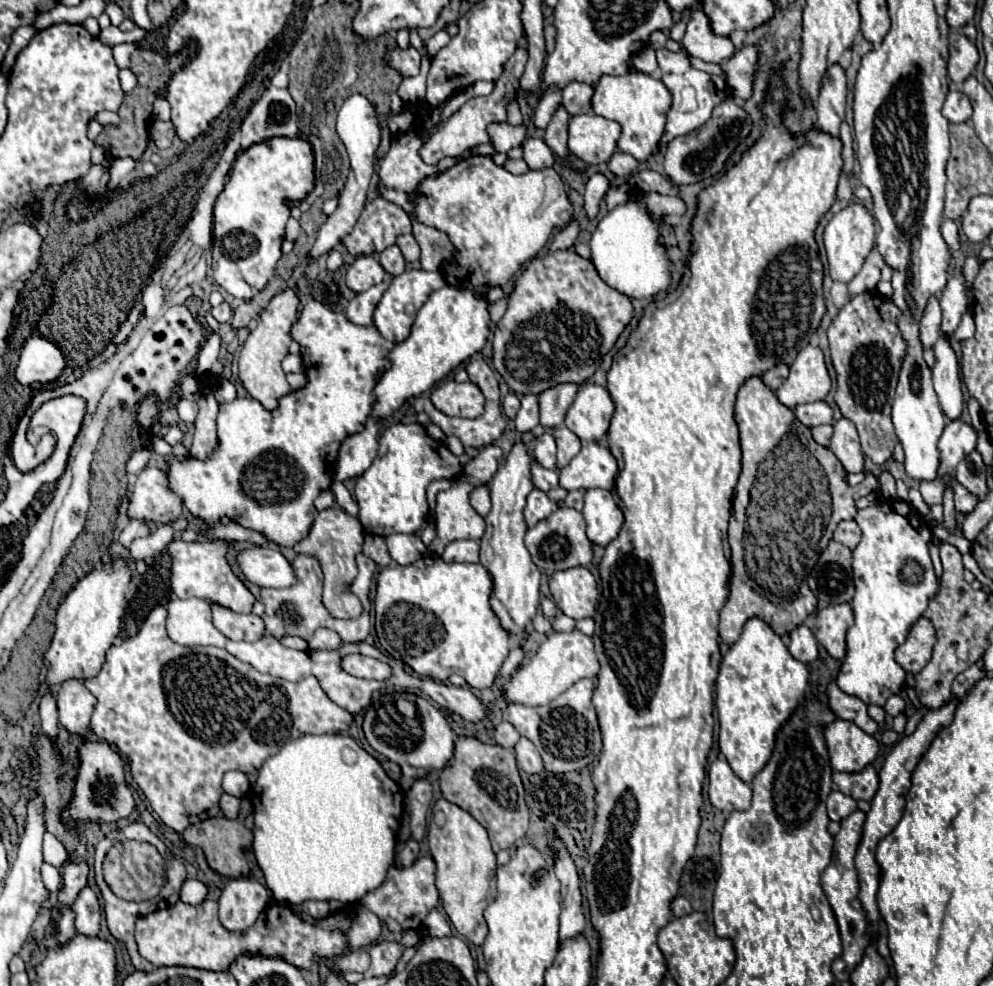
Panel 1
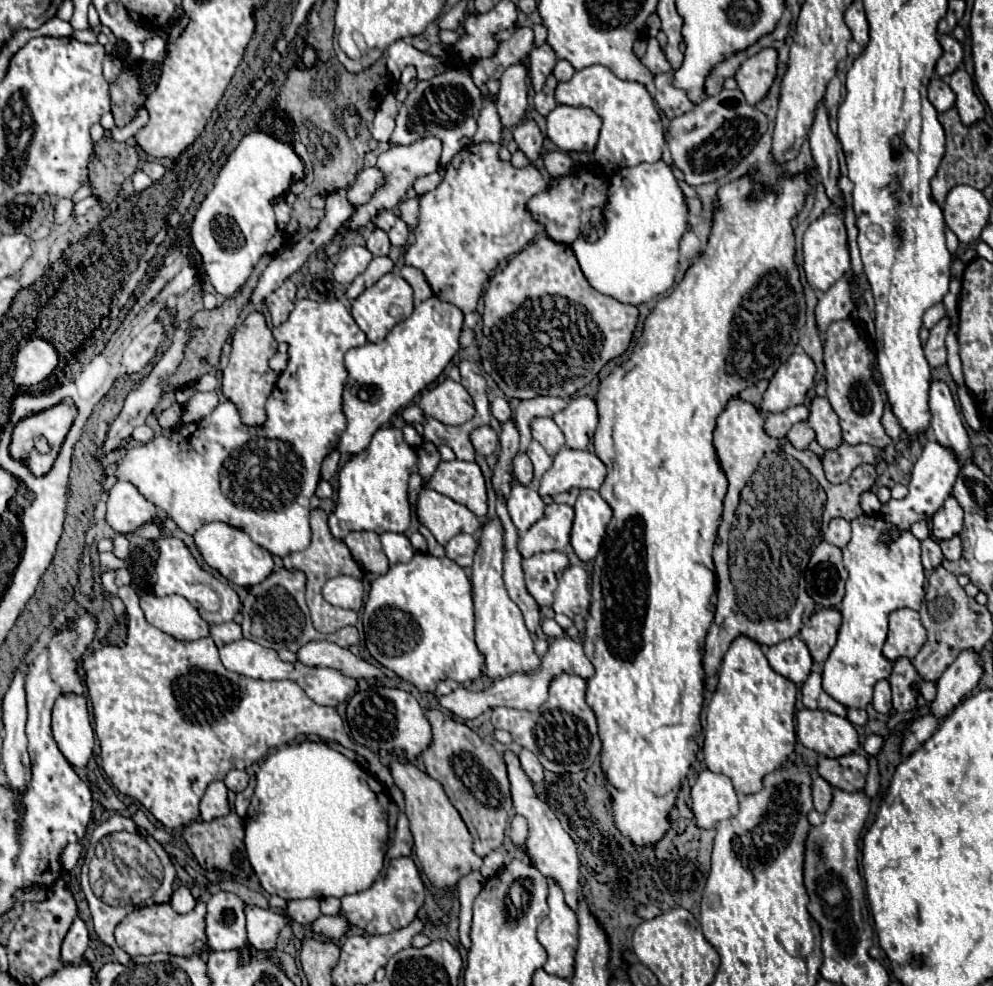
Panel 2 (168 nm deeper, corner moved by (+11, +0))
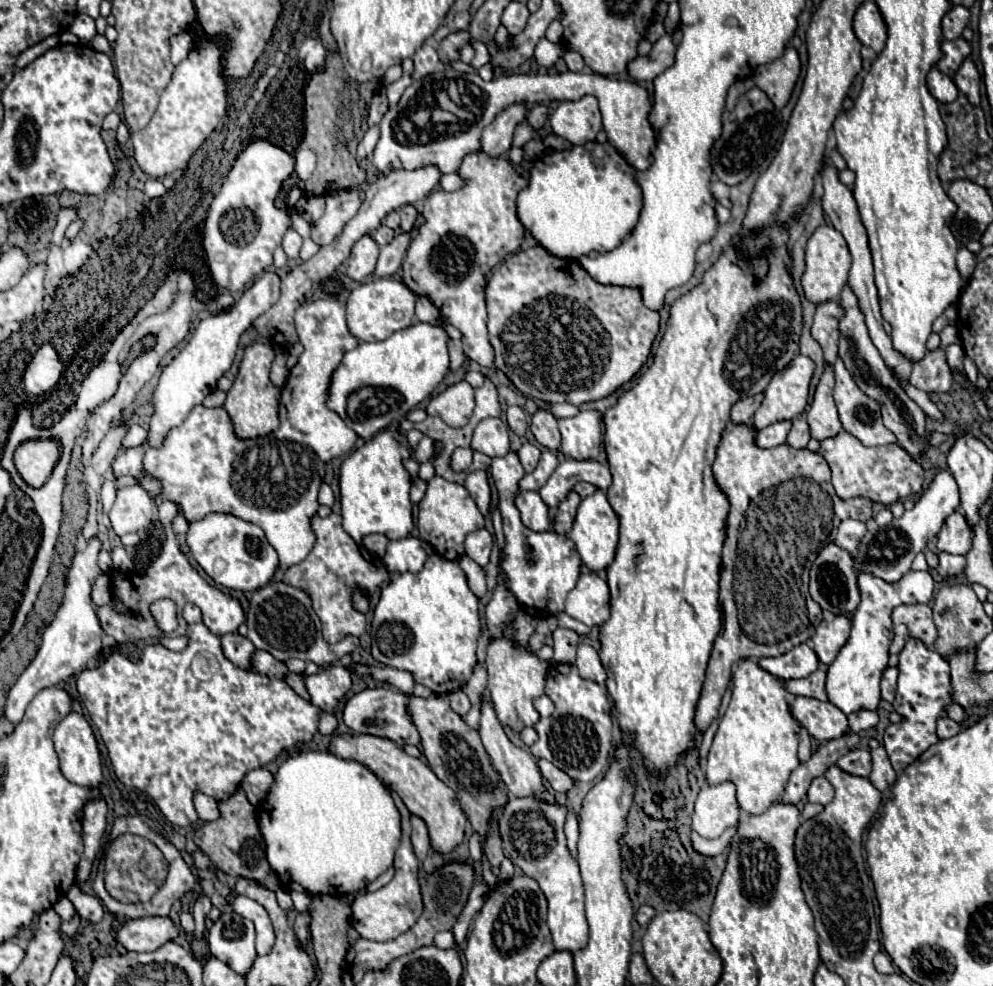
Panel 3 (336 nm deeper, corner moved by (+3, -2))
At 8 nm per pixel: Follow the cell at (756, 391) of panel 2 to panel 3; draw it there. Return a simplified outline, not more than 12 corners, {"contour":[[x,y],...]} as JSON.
{"contour":[[765,395],[737,401],[731,409],[733,423],[749,423]]}

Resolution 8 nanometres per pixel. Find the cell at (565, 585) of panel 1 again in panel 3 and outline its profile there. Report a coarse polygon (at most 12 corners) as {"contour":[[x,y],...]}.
{"contour":[[583,571],[565,613],[593,627],[609,619],[609,587]]}

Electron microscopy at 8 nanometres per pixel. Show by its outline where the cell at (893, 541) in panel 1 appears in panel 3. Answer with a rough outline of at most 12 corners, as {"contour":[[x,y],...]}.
{"contour":[[861,571],[851,637],[827,669],[829,701],[875,711],[891,611],[929,603],[929,571]]}

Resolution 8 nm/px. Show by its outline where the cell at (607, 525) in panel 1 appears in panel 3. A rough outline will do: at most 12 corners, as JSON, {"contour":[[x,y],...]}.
{"contour":[[603,491],[585,497],[569,539],[589,571],[615,557],[619,517]]}

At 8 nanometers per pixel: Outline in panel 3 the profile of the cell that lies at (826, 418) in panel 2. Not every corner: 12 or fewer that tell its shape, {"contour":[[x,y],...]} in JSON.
{"contour":[[825,367],[807,411],[819,441],[843,429],[833,401],[833,369]]}

